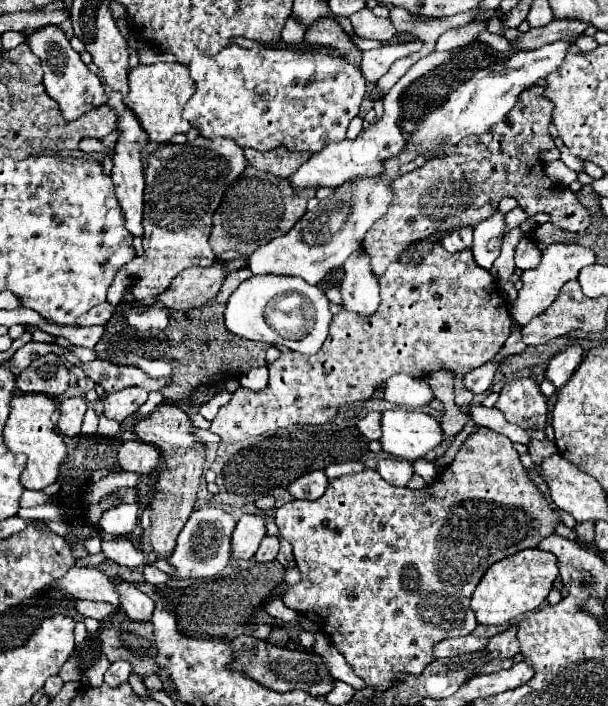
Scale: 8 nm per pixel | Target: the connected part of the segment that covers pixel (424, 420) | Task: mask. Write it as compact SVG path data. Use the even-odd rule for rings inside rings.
M390 409L382 413L382 447L406 461L420 461L444 441L442 425L428 413Z

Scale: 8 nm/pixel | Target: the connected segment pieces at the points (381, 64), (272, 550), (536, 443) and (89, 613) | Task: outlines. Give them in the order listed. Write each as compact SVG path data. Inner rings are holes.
M414 40L414 42L407 42L406 45L386 45L378 49L370 49L364 51L364 59L362 59L362 75L370 81L376 83L394 61L419 51L423 46L422 41Z
M266 535L266 537L260 541L260 547L258 547L254 559L260 561L260 563L274 561L276 555L278 555L278 547L280 547L280 545L278 545L278 537L268 537L268 535Z
M532 439L531 442L532 443L529 444L528 449L533 462L536 464L541 464L546 457L558 453L555 443L550 442L547 439L542 441Z
M78 601L76 611L82 617L94 617L94 619L106 619L116 611L116 605L106 603L106 601Z

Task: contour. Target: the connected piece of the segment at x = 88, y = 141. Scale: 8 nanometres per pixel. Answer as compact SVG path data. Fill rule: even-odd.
M86 137L82 139L82 141L80 141L79 147L80 149L82 149L84 153L104 152L104 153L113 154L115 146L112 145L110 147L105 147L104 145L102 145L99 139L92 138L92 137Z

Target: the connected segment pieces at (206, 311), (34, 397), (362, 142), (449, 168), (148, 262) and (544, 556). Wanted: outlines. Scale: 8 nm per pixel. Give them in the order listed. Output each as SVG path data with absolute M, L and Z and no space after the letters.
M216 301L184 313L172 311L164 305L142 305L141 311L120 311L104 327L104 335L96 343L94 351L102 361L116 365L136 365L150 377L170 377L170 383L162 389L162 393L170 401L180 401L198 385L214 385L228 377L240 377L252 367L266 365L266 349L270 345L238 339L238 335L226 331L222 315L224 305L218 305Z
M20 393L10 403L12 411L4 427L4 443L12 453L26 453L28 463L26 471L22 473L22 485L26 489L44 489L56 481L60 475L60 465L66 457L64 437L58 433L56 425L52 423L52 413L56 411L56 401L48 395L40 393Z
M430 53L428 57L422 57L392 89L390 93L384 97L384 117L376 123L372 123L368 129L364 129L356 139L344 139L342 143L328 143L322 151L314 153L294 175L288 177L290 187L300 193L304 189L318 189L318 187L338 187L358 175L380 175L382 173L382 161L386 157L394 157L398 155L398 151L402 151L404 147L404 135L398 127L398 117L400 117L400 105L398 105L398 97L400 93L418 77L422 77L424 73L428 73L430 69L446 63L450 59L450 53Z
M534 85L530 91L524 91L522 97L518 99L518 107L510 111L506 117L506 123L498 123L490 135L480 135L480 137L470 137L462 139L462 143L456 147L454 155L440 155L440 157L430 157L424 167L418 167L412 173L406 173L398 177L392 183L394 189L394 203L390 205L390 211L372 225L372 229L366 233L364 247L372 257L372 271L380 277L382 271L392 263L392 259L398 259L400 251L406 249L412 241L424 239L428 235L434 235L436 231L452 231L462 225L476 225L482 219L490 217L490 211L498 207L502 197L516 197L520 207L528 211L528 215L534 215L538 211L546 211L552 215L552 223L560 229L566 231L586 231L590 227L590 213L588 209L576 199L576 195L568 187L560 187L552 183L542 169L542 161L538 161L538 153L552 149L554 139L548 131L552 123L552 109L554 103L544 95L544 87Z
M196 137L194 141L188 141L184 145L166 145L158 151L154 151L148 157L148 167L146 167L146 189L144 189L144 253L116 273L114 283L108 289L108 301L110 303L120 303L124 289L130 285L136 287L136 299L152 299L166 291L170 287L170 281L182 273L188 267L200 265L212 265L214 263L214 253L212 247L208 245L208 235L212 227L212 213L222 201L222 195L226 187L246 169L246 159L242 153L242 147L232 143L230 139L216 137L216 139L206 139L206 137Z
M526 549L512 557L506 557L498 563L494 563L482 581L478 583L470 607L476 613L478 623L482 625L502 625L508 621L518 619L524 613L530 613L540 607L540 603L548 597L548 591L552 589L552 583L558 577L558 565L556 557L548 551L540 549Z

